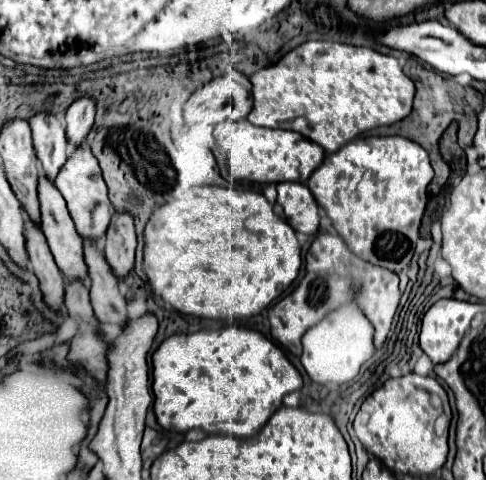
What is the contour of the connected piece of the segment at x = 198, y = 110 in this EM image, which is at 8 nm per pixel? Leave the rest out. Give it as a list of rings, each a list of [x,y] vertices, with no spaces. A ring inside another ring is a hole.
[[[227,68],[227,72],[219,78],[213,78],[203,88],[195,90],[191,98],[183,106],[183,118],[187,124],[203,124],[203,126],[215,126],[223,120],[241,120],[245,118],[253,108],[253,96],[251,96],[251,80],[243,72],[235,68]]]

